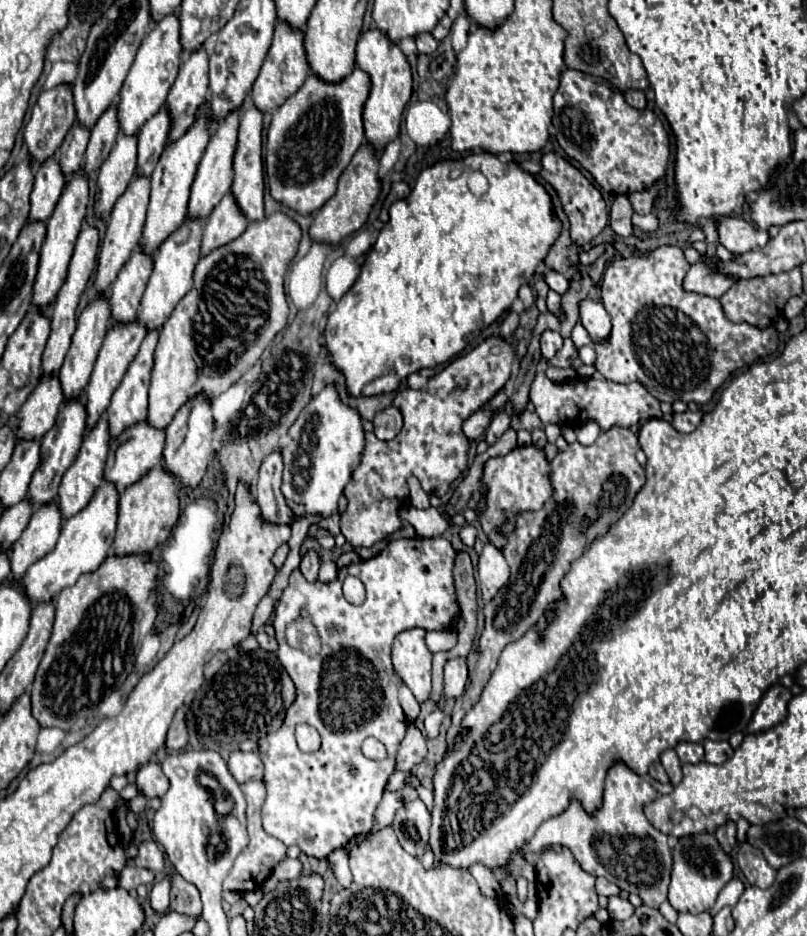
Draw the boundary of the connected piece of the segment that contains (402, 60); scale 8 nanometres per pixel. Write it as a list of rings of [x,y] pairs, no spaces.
[[[371,27],[359,37],[357,43],[357,65],[371,75],[371,93],[365,103],[363,123],[365,123],[365,137],[369,143],[381,151],[389,141],[393,141],[399,133],[399,123],[405,105],[411,99],[413,91],[413,75],[411,65],[397,43],[393,43],[381,29]]]

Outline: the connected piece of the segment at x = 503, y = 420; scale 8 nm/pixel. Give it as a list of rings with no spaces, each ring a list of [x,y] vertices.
[[[499,409],[499,411],[495,413],[495,417],[493,417],[491,425],[489,425],[489,431],[487,431],[487,435],[485,435],[487,443],[491,445],[493,441],[497,441],[497,437],[501,437],[501,435],[503,435],[503,433],[505,433],[509,427],[511,427],[511,415],[509,415],[507,411]]]

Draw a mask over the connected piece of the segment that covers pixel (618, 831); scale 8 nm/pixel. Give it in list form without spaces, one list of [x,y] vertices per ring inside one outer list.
[[[617,761],[607,773],[603,803],[597,811],[587,813],[581,803],[573,799],[563,813],[547,819],[537,829],[525,849],[541,853],[543,847],[549,845],[569,847],[587,873],[605,877],[623,891],[637,893],[645,905],[659,909],[659,905],[667,901],[673,859],[669,853],[667,835],[653,829],[653,825],[643,815],[643,805],[651,803],[655,797],[657,791],[647,777],[637,775],[625,763]]]

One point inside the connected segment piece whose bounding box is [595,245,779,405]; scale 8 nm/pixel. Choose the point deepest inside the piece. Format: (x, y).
(666, 338)

